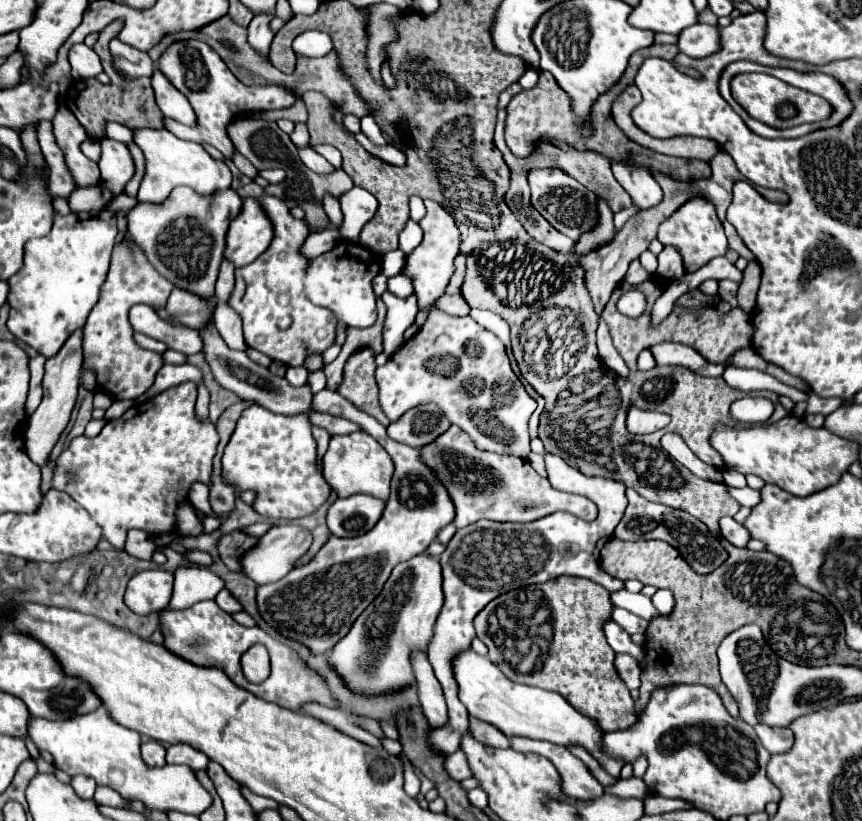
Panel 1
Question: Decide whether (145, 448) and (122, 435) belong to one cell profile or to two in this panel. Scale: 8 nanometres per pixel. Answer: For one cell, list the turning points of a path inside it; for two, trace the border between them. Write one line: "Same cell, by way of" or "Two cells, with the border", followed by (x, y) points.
Same cell, by way of (135, 439)

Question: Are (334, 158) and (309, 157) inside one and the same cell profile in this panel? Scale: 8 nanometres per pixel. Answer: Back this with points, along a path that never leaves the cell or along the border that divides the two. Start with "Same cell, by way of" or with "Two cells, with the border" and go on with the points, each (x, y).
Two cells, with the border (311, 145), (311, 147), (318, 154), (324, 156), (324, 158), (326, 158), (326, 160), (328, 160), (330, 164), (333, 164), (335, 166), (335, 169)

